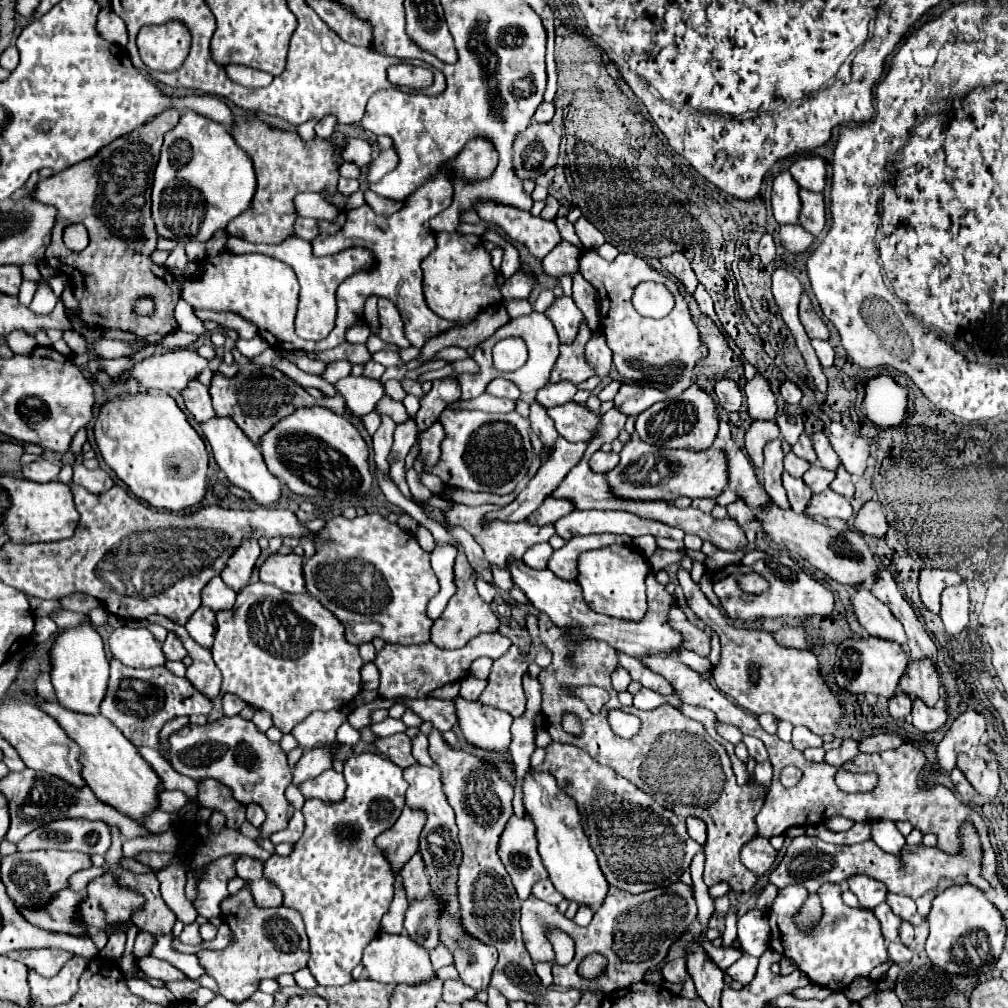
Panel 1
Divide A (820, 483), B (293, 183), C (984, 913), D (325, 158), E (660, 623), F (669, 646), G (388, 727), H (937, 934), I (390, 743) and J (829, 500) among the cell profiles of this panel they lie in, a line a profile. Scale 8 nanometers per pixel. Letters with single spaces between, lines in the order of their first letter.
A
B D
C H
E F
G
I
J

